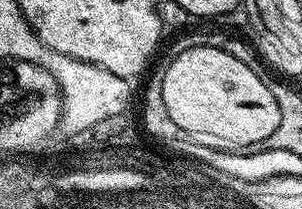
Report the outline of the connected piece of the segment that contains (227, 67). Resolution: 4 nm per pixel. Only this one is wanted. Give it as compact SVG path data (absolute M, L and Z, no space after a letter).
M195 47L170 60L163 75L162 93L167 115L179 123L185 135L202 133L202 138L229 147L257 147L279 127L279 103L275 103L265 77L247 63L239 63L235 55L215 47Z

